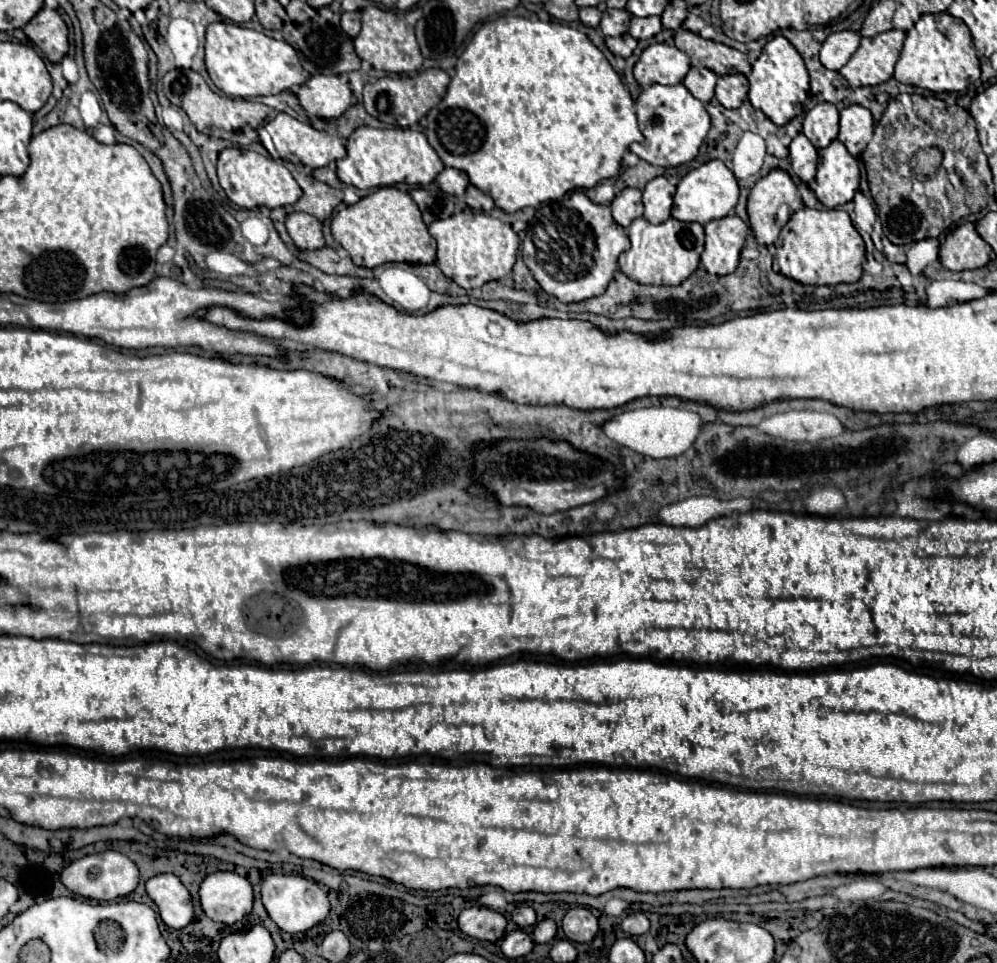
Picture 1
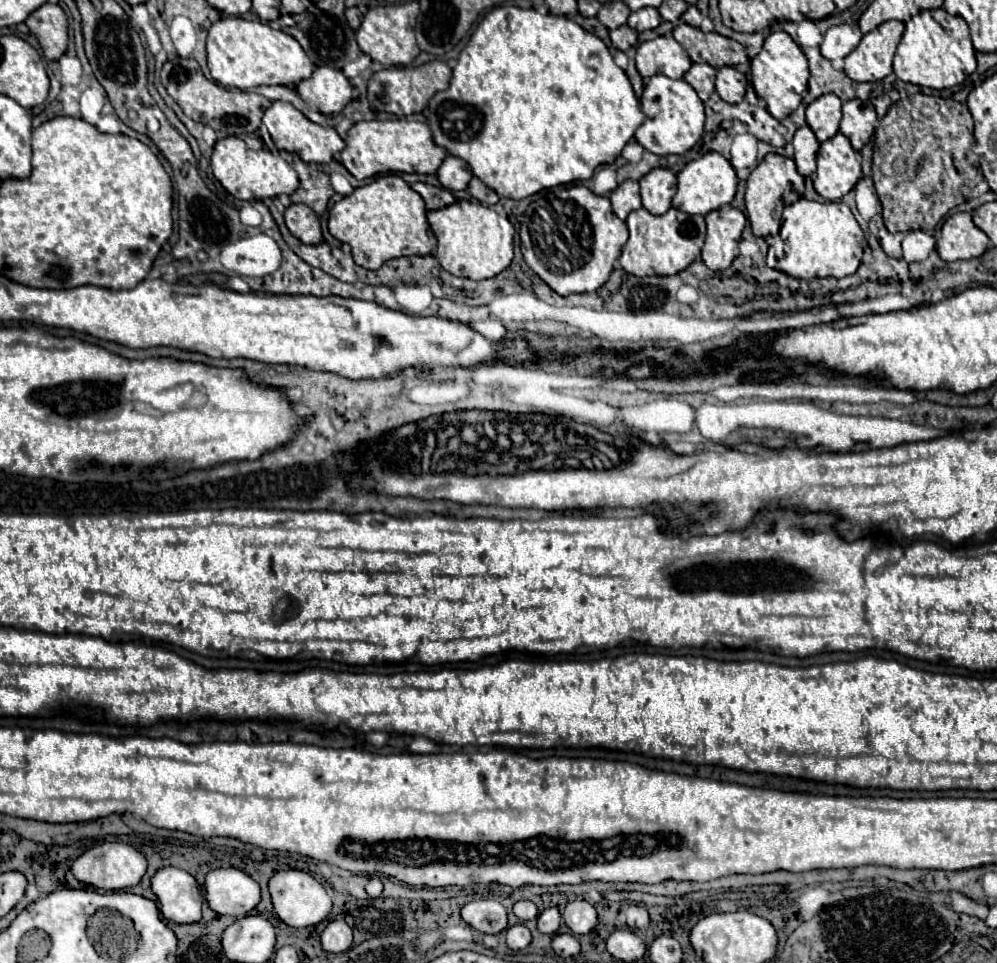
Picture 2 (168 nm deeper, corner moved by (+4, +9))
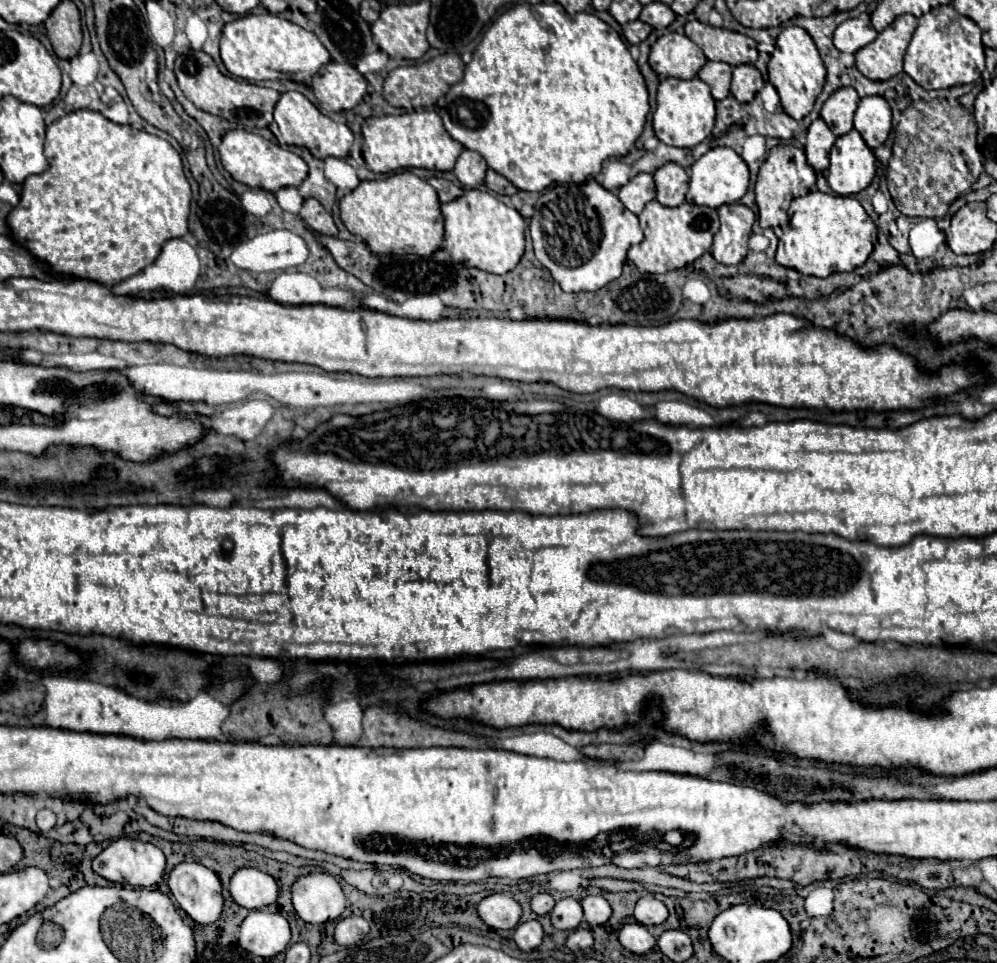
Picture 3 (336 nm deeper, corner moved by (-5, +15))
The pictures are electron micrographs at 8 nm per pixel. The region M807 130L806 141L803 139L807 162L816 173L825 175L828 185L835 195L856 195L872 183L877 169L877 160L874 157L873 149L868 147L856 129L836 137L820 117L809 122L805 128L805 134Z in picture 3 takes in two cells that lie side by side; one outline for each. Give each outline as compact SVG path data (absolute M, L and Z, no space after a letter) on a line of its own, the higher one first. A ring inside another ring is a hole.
M822 117L809 122L805 128L805 134L807 130L806 141L803 139L803 149L806 153L807 162L814 168L816 173L824 174L828 165L830 165L830 149L837 137L825 124Z
M856 129L837 137L824 175L835 195L856 195L872 183L877 160Z

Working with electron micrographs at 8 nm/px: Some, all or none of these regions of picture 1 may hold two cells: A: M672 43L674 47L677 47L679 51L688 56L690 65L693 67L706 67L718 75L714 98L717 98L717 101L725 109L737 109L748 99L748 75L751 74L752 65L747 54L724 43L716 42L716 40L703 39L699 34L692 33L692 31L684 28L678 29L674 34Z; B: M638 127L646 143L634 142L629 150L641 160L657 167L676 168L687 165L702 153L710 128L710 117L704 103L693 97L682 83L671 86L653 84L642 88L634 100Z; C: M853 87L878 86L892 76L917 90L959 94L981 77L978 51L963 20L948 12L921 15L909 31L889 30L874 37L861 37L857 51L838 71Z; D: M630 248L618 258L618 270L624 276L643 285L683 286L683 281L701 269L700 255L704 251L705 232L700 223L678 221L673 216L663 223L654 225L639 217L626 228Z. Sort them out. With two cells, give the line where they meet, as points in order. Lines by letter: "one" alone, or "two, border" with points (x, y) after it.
A: two, border (718, 76), (737, 72), (747, 76)
B: one
C: two, border (906, 32), (900, 53), (895, 61), (893, 76)
D: one

